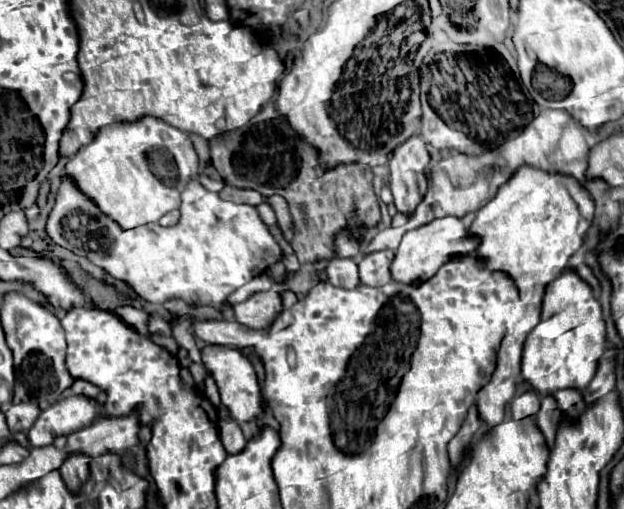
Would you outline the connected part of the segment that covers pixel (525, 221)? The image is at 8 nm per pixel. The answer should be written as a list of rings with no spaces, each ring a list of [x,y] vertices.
[[[519,166],[515,174],[497,190],[495,198],[477,210],[477,216],[469,228],[469,234],[481,238],[477,254],[487,260],[487,268],[503,270],[515,280],[523,302],[521,318],[509,328],[497,352],[493,380],[477,394],[479,416],[489,426],[503,422],[505,404],[513,398],[515,380],[521,372],[523,342],[541,318],[545,286],[567,268],[569,258],[581,248],[585,232],[591,226],[593,212],[595,200],[573,176],[559,172],[553,174],[533,166]]]

